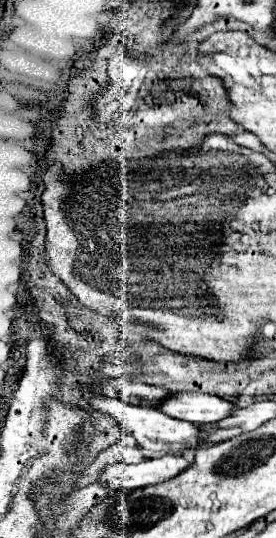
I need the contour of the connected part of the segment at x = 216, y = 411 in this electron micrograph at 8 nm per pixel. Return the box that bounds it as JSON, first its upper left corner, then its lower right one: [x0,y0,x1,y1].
[157,391,233,425]

